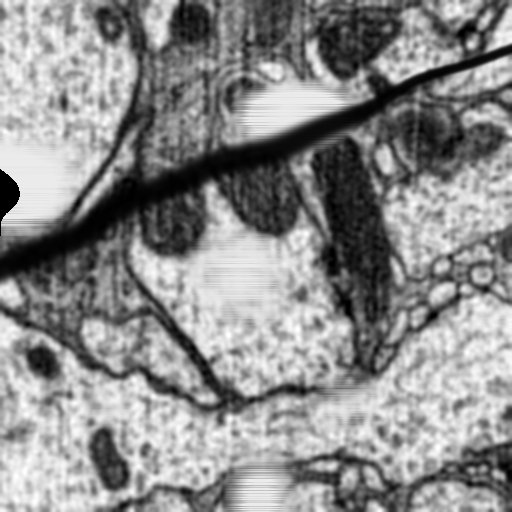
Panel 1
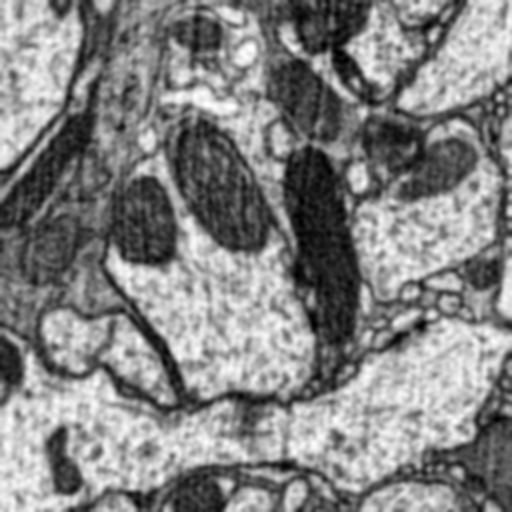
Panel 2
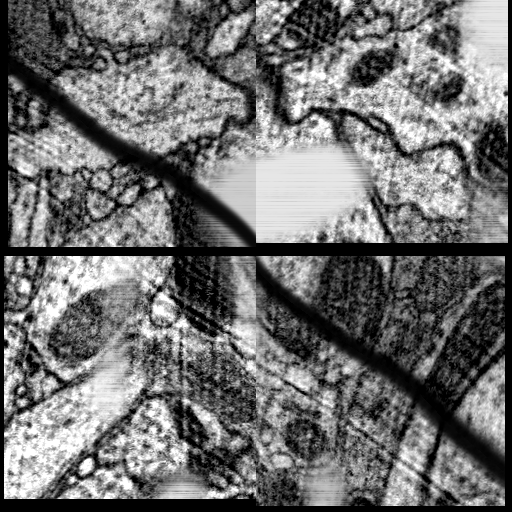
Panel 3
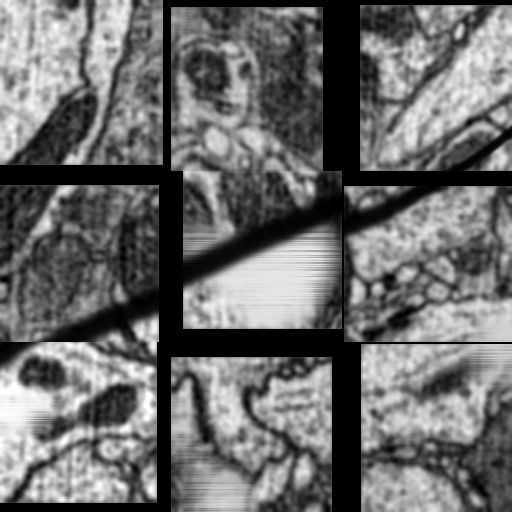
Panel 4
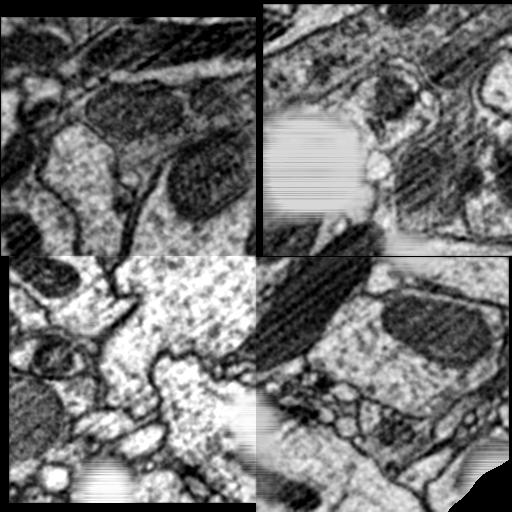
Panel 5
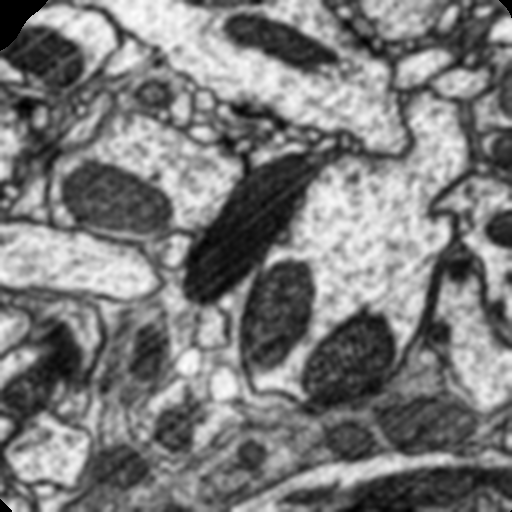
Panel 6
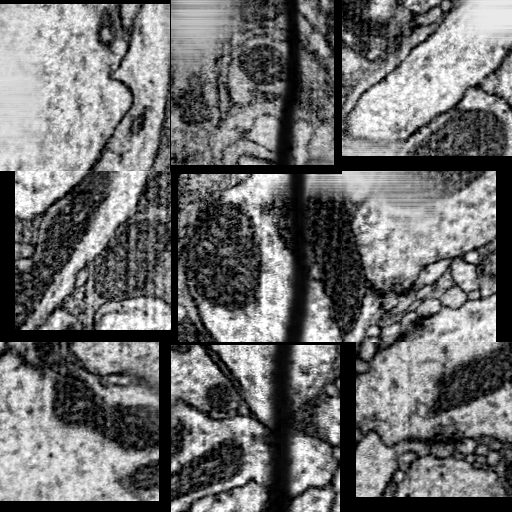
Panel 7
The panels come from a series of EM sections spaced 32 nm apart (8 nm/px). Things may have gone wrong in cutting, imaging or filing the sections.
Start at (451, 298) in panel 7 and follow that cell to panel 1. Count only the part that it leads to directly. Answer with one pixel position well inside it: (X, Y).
(482, 276)

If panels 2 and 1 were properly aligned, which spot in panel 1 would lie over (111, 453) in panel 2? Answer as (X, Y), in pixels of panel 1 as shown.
(159, 448)

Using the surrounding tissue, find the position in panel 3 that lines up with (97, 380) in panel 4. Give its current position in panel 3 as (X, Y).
(386, 89)

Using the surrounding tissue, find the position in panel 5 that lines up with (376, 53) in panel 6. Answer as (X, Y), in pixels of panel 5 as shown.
(184, 459)

